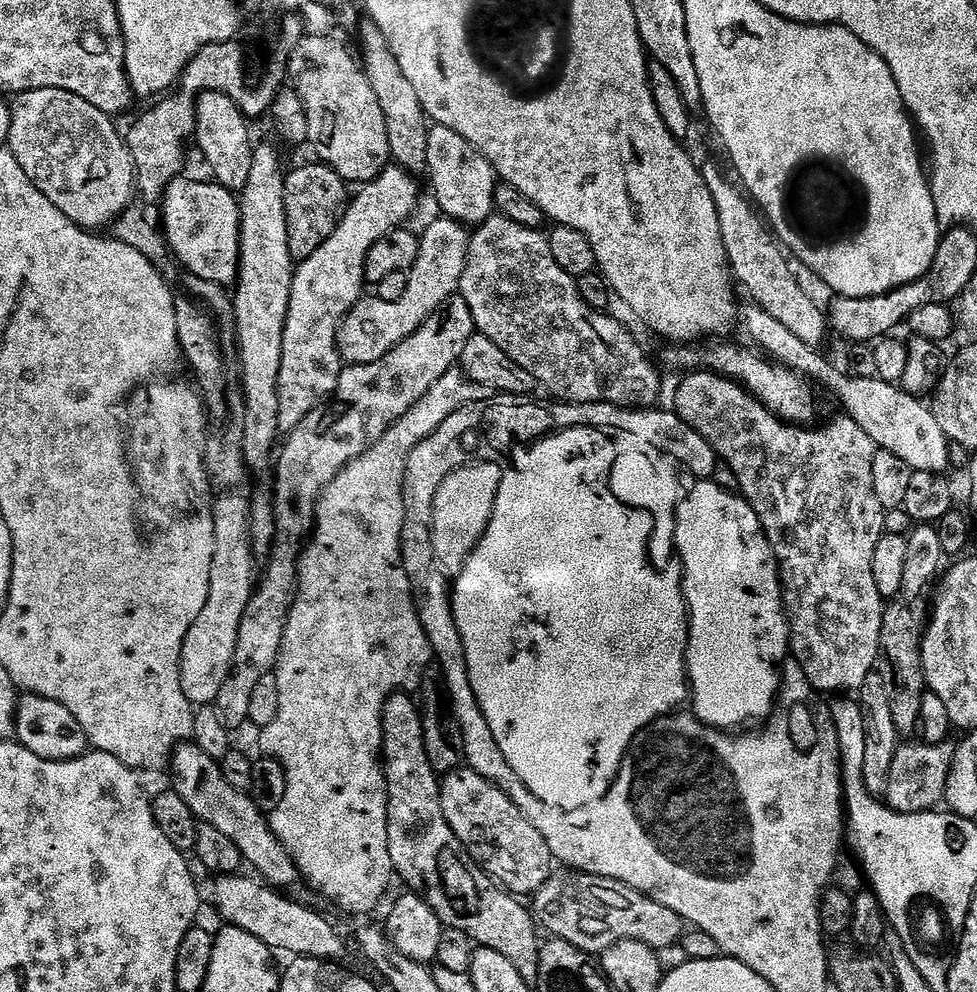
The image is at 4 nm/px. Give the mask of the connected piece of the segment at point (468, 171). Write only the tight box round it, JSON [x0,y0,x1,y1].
[426,124,498,226]

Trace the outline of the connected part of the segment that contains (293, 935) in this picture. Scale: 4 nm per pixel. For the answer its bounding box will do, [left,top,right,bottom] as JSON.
[214,874,346,960]

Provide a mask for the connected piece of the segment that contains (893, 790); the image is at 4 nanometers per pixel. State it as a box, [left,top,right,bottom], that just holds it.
[884,741,957,813]

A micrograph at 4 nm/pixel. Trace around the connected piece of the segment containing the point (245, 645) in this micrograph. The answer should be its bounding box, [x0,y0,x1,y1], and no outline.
[214,294,477,730]

